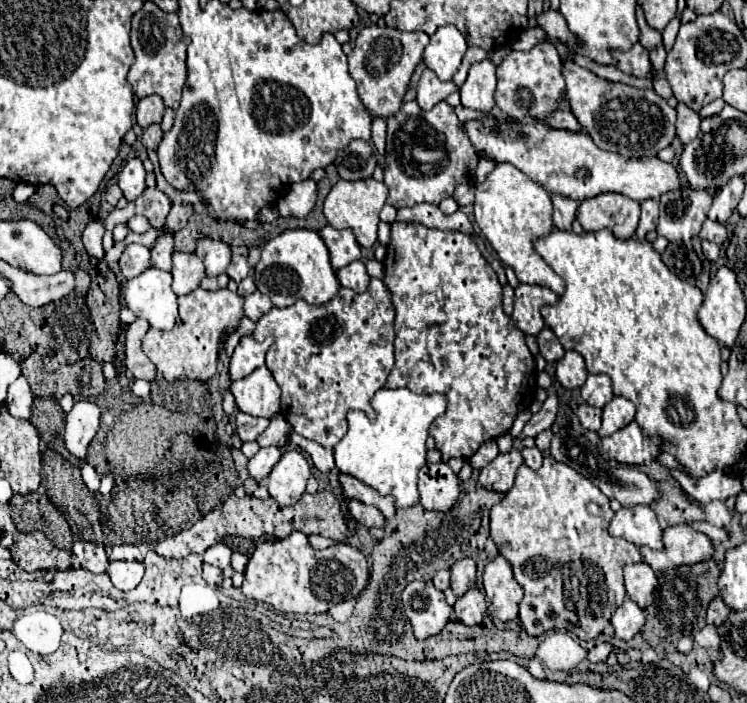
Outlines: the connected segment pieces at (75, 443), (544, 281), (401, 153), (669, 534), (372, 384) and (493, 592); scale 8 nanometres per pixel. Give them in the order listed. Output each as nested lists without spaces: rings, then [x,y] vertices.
[[[76,402],[72,412],[66,418],[64,444],[66,450],[78,460],[78,466],[84,466],[88,446],[98,430],[100,410],[92,402]]]
[[[504,162],[486,176],[484,182],[476,184],[474,218],[480,226],[484,238],[490,242],[498,258],[516,272],[516,278],[524,284],[540,284],[552,288],[558,296],[564,292],[564,280],[544,262],[544,258],[534,250],[532,240],[536,236],[546,236],[552,230],[552,202],[546,188],[530,180],[516,166]]]
[[[406,102],[402,110],[386,120],[386,164],[384,184],[388,186],[388,204],[396,208],[416,206],[422,202],[438,204],[452,196],[454,188],[462,182],[474,184],[474,172],[478,152],[468,140],[464,122],[458,120],[454,108],[448,102],[438,102],[432,110],[422,110],[416,102]]]
[[[686,524],[668,526],[662,532],[662,550],[638,546],[642,560],[652,570],[664,570],[680,564],[696,564],[712,556],[712,540]]]
[[[372,278],[370,286],[362,294],[340,288],[340,292],[326,304],[314,306],[306,300],[298,300],[288,308],[274,306],[258,320],[252,336],[260,342],[266,340],[266,336],[274,338],[266,352],[266,368],[272,372],[282,392],[280,414],[298,434],[326,448],[334,448],[348,430],[346,414],[350,410],[372,412],[370,400],[386,384],[394,366],[394,316],[396,312],[388,286],[380,278]]]
[[[498,554],[486,564],[484,590],[502,622],[518,618],[518,604],[524,592],[522,586],[514,580],[510,562],[502,554]]]

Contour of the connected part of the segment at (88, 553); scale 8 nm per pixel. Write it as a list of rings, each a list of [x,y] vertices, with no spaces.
[[[76,540],[72,546],[72,552],[84,570],[96,572],[96,574],[106,572],[108,556],[106,556],[104,544],[96,544],[96,542],[88,542],[88,540]]]

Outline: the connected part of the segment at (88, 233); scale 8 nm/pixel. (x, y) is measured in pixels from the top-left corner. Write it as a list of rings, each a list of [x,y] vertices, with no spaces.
[[[94,220],[94,224],[90,224],[84,230],[84,244],[88,248],[88,252],[92,256],[102,258],[104,256],[104,248],[102,248],[102,236],[104,236],[105,226],[100,220]]]

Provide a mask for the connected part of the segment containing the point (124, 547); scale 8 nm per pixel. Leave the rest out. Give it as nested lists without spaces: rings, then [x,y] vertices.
[[[122,544],[114,546],[109,555],[110,561],[138,561],[143,562],[144,552],[140,550],[140,546],[133,544]]]

